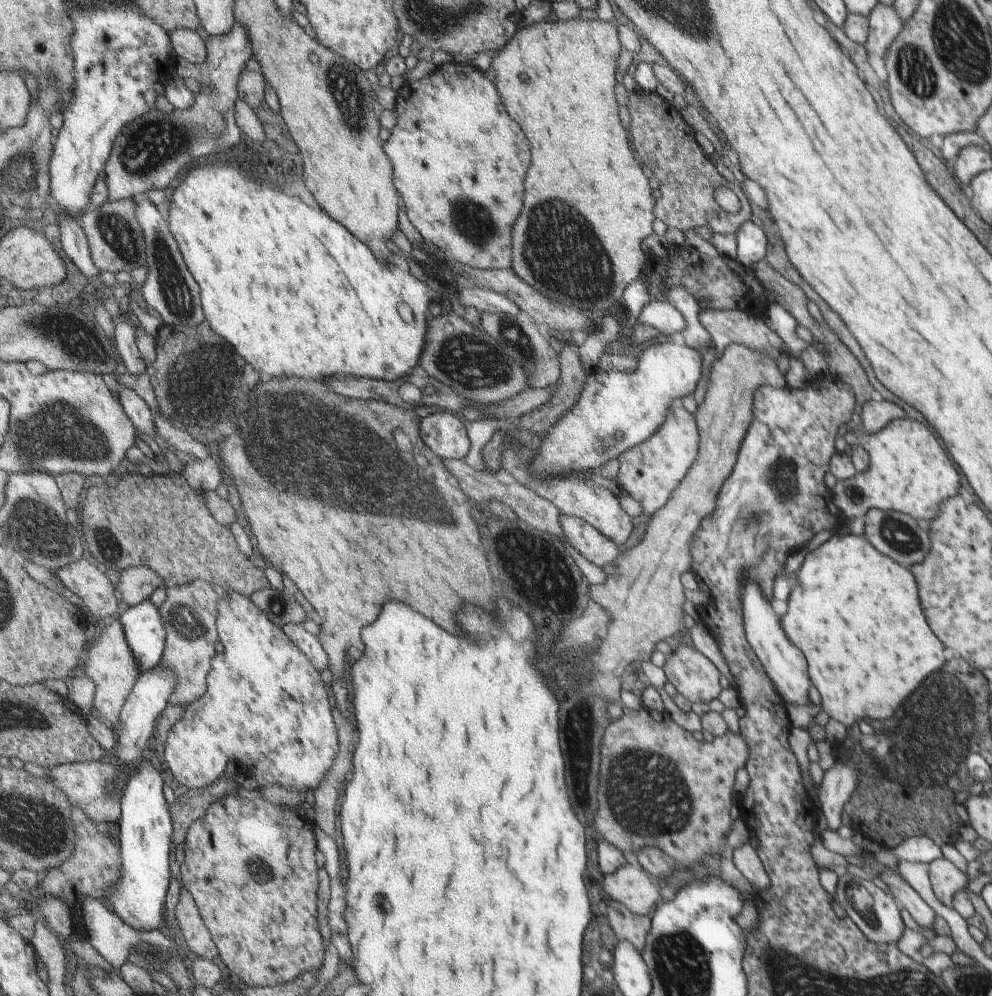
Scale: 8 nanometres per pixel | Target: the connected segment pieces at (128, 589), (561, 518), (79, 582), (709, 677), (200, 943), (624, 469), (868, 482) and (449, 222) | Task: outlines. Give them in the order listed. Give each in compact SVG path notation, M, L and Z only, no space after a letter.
M129 567L119 577L121 597L133 607L149 601L155 590L164 588L167 592L171 587L152 567Z
M560 513L558 516L558 523L562 532L563 541L567 541L569 546L588 560L592 562L595 566L603 567L609 566L613 563L620 548L611 542L608 538L605 538L598 530L595 530L589 523L586 523L583 519L579 517L574 517L571 515L566 515Z
M79 559L57 572L57 579L80 597L92 615L106 623L117 617L119 594L117 586L89 560Z
M679 644L665 656L665 678L689 702L706 702L719 694L719 672L695 647Z
M188 887L181 889L175 908L176 920L187 947L195 957L203 957L221 963L220 951L200 913L200 907Z
M673 406L665 422L651 437L643 443L632 446L616 458L618 472L615 480L625 494L640 504L642 514L645 516L652 515L667 504L668 498L679 488L687 469L697 460L699 428L694 417L682 406Z
M895 419L877 432L846 432L842 446L860 446L868 454L868 466L853 477L837 481L833 489L833 502L847 519L863 516L868 510L895 511L917 520L930 521L939 513L937 506L955 497L959 488L959 474L947 458L937 438L915 420Z
M457 62L447 63L435 68L428 77L421 78L421 80L417 81L409 80L409 82L403 84L398 89L397 103L393 112L397 118L395 119L394 127L390 130L390 138L385 141L385 150L387 150L386 154L392 163L392 176L393 178L397 178L397 190L401 190L401 194L405 194L405 198L401 198L401 205L403 204L404 206L406 216L411 223L411 226L419 232L421 238L424 240L423 242L437 247L451 261L457 261L464 264L466 267L474 267L481 270L509 270L512 265L512 226L515 225L519 210L521 210L522 207L521 198L523 198L523 176L525 176L525 170L529 168L529 146L527 146L525 136L523 136L521 130L517 128L517 124L515 124L507 114L505 114L505 110L503 110L503 106L501 106L501 101L499 100L499 92L497 92L495 80L488 80L483 76L483 72L480 72L473 67L466 67L466 65Z

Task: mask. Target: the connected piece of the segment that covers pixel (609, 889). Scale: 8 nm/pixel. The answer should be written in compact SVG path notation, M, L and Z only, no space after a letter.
M630 862L611 874L602 875L601 888L604 896L622 904L631 914L647 915L661 902L659 886L640 866Z

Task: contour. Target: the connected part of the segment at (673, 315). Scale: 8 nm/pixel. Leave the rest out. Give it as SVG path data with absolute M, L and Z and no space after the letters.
M665 299L649 300L635 323L655 327L661 334L661 340L677 339L680 330L684 328L684 319L681 319L680 312Z

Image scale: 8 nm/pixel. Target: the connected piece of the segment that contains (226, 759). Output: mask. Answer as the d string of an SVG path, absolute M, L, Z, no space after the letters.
M231 589L227 591L226 597L219 598L219 612L217 617L218 633L222 642L223 650L217 653L212 660L212 669L208 676L208 689L205 696L190 704L183 715L183 718L175 724L168 734L165 742L164 758L172 774L179 783L187 788L199 788L213 784L226 773L230 765L241 766L249 771L258 782L258 786L265 788L272 784L283 786L283 788L296 790L301 794L317 791L323 788L322 783L334 769L333 766L339 754L339 729L335 724L333 716L333 704L329 700L329 690L323 680L321 670L314 665L314 662L301 650L300 646L285 631L284 627L278 625L264 610L251 598L242 592Z

